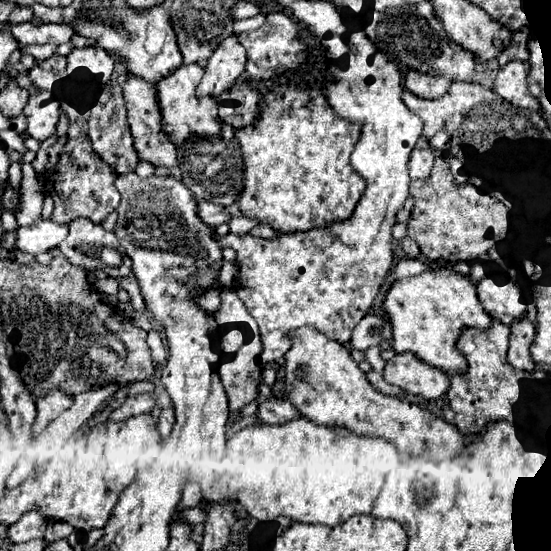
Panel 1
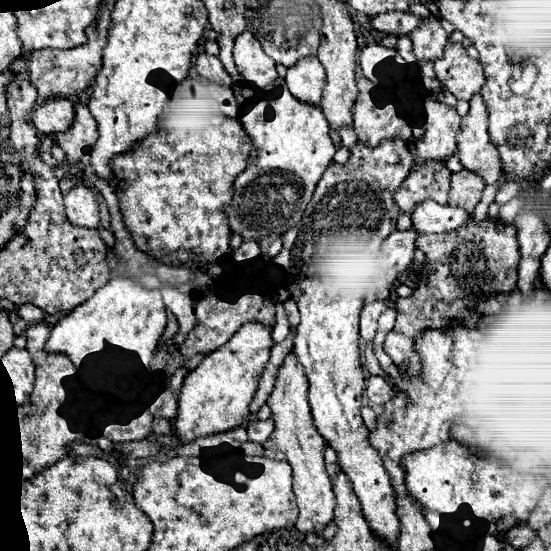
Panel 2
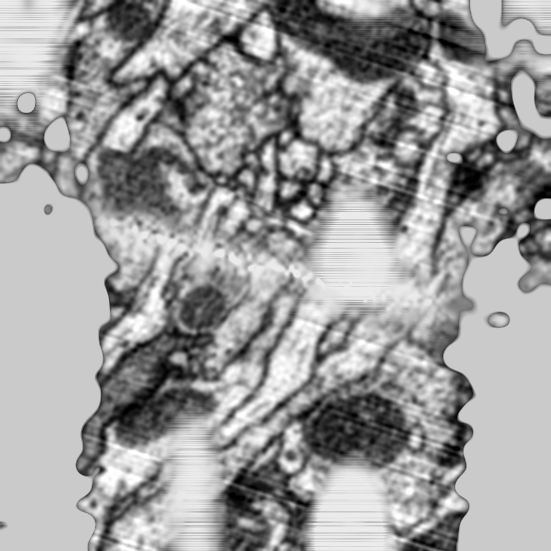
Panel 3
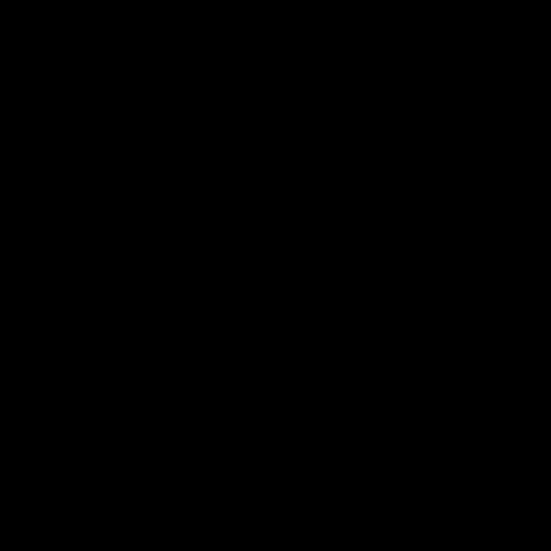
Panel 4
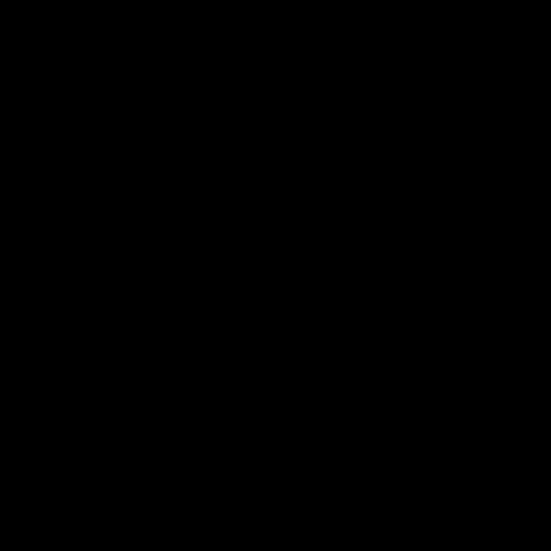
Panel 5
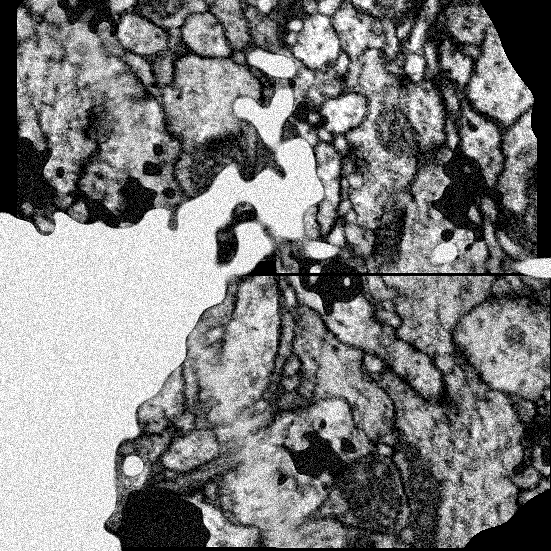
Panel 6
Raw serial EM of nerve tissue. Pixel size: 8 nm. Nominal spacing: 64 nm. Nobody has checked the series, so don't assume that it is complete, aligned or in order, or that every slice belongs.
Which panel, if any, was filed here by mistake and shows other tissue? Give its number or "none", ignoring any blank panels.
3

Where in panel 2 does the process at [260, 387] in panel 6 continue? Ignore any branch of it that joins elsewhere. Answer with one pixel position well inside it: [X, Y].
[216, 397]

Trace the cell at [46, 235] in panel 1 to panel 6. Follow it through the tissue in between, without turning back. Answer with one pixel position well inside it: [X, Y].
[342, 115]

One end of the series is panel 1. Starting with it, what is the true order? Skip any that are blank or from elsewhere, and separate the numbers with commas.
1, 2, 6

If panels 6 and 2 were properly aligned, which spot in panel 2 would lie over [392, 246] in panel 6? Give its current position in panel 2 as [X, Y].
[414, 359]

